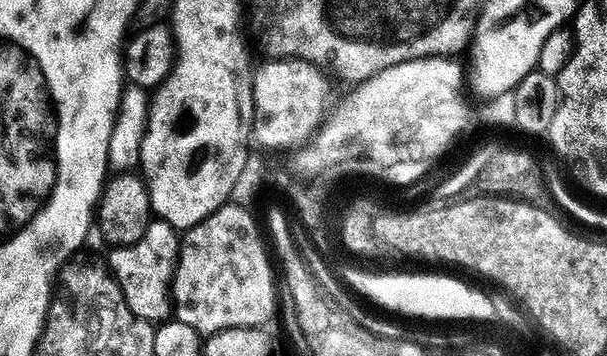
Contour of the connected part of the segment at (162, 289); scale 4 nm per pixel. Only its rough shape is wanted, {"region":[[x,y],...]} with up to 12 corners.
{"region":[[150,220],[108,268],[136,317],[170,320],[179,233]]}

